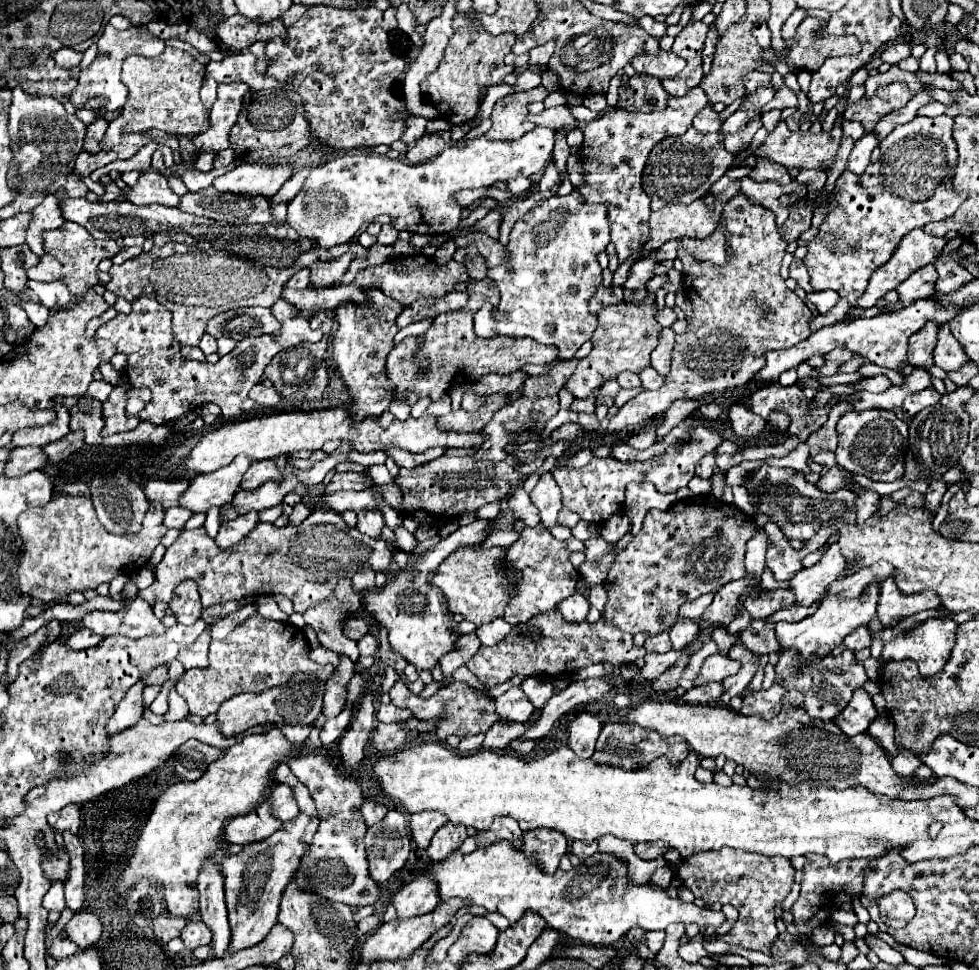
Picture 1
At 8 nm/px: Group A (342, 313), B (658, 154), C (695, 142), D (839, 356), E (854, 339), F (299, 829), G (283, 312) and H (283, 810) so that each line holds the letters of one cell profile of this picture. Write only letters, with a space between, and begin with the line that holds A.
A
B C
D
E
F
G
H

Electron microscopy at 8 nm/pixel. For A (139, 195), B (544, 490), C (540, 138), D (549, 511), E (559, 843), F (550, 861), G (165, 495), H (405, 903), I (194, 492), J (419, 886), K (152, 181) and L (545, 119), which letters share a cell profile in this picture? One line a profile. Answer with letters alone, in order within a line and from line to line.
A K
B D
C
E F
G
H J
I
L

